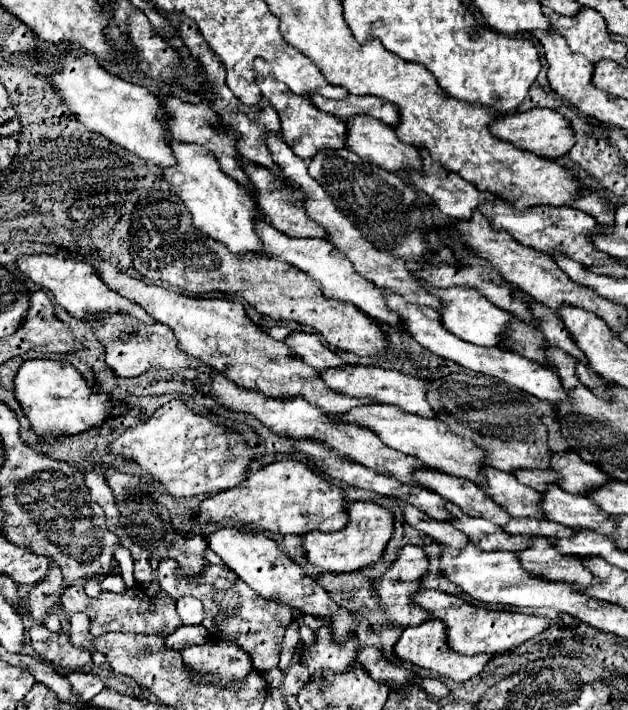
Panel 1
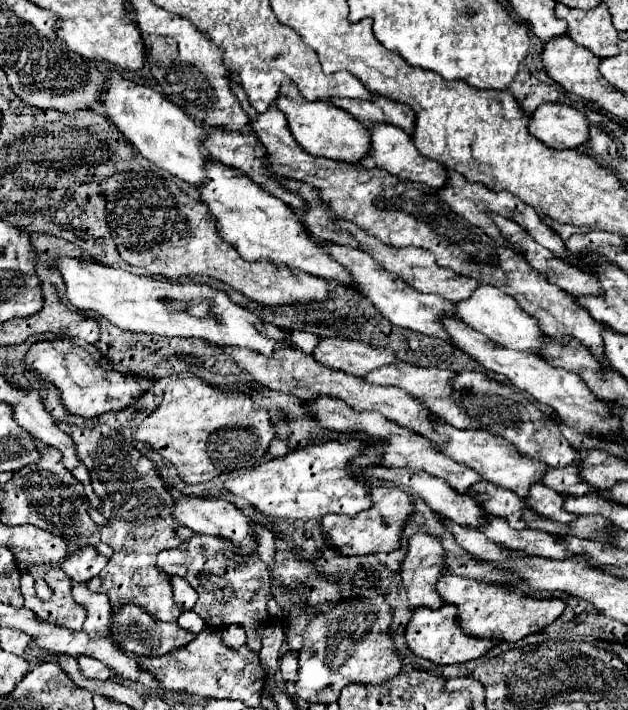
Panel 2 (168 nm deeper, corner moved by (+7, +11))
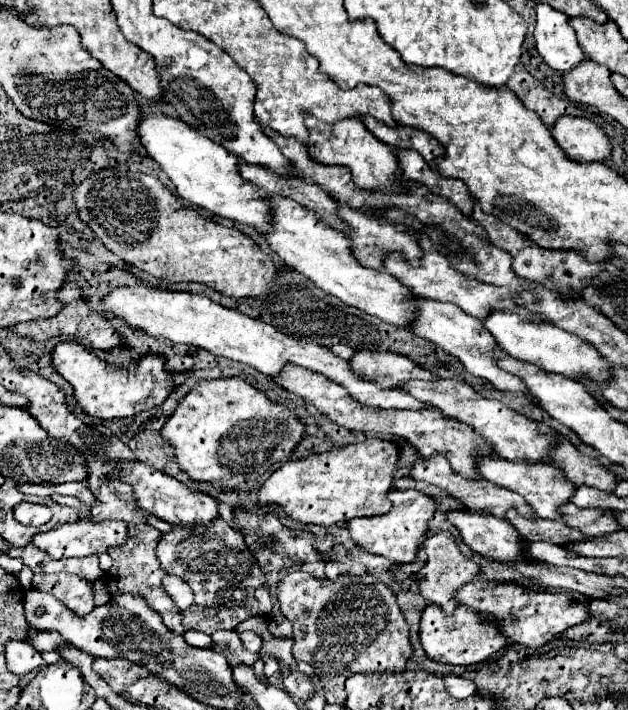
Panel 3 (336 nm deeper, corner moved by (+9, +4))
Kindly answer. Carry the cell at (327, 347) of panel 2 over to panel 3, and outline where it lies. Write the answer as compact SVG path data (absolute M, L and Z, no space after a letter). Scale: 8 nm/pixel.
M358 350L350 360L350 368L364 380L374 380L380 388L392 388L404 380L436 380L434 374L414 364L410 358L394 352L370 352Z

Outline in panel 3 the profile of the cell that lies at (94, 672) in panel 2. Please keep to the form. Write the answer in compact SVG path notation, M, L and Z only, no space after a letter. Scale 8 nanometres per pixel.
M96 658L92 668L106 680L106 684L116 694L126 694L126 686L142 676L150 676L150 672L134 662L124 658Z

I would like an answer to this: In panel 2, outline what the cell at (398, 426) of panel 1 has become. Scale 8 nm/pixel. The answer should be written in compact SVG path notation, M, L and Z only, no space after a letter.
M442 421L436 423L436 431L450 439L448 443L438 445L442 453L448 453L448 457L452 457L452 459L476 469L486 481L490 481L490 483L494 483L498 487L510 489L522 499L528 497L530 485L540 483L544 479L546 471L548 471L548 465L544 461L534 461L530 457L524 457L522 453L516 451L516 447L510 441L506 441L506 439L502 439L502 437L490 433L490 431L456 429L456 427L450 427L450 425L442 423Z

